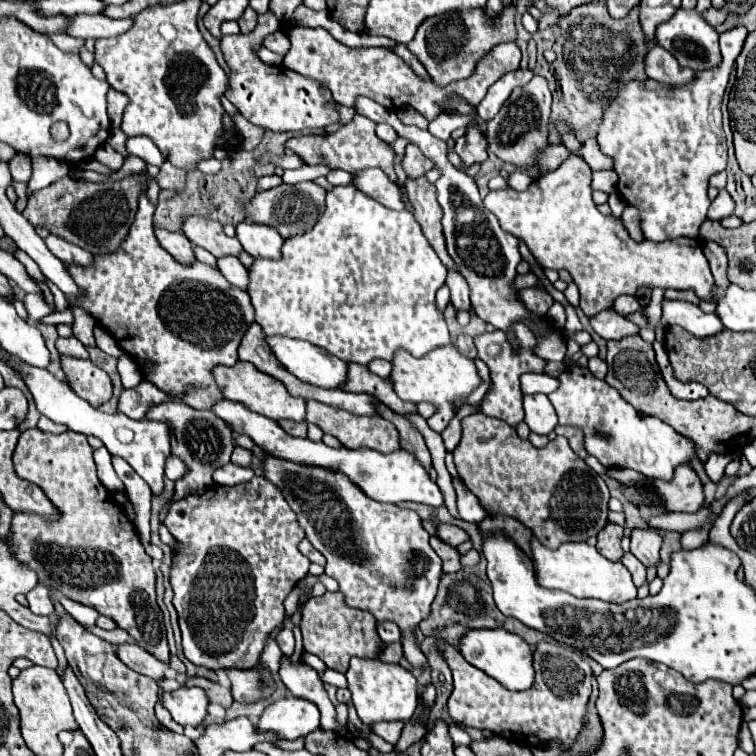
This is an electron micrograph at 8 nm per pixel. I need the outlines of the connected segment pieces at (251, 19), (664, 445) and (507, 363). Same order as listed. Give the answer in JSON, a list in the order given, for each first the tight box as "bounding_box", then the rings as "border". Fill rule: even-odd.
[{"bounding_box":[238,7,258,33],"border":[[[246,7],[246,11],[244,11],[242,19],[238,21],[238,25],[240,25],[242,33],[250,33],[250,31],[254,31],[256,23],[258,23],[258,13],[256,13],[252,7]]]},{"bounding_box":[548,367,696,479],"border":[[[568,367],[558,375],[560,387],[548,397],[556,409],[560,425],[580,427],[588,455],[594,455],[604,467],[634,469],[646,477],[672,479],[674,467],[688,463],[696,455],[694,443],[658,417],[642,417],[620,393],[606,381],[596,379],[588,369]]]},{"bounding_box":[474,323,546,427],"border":[[[518,323],[518,341],[522,345],[520,353],[512,351],[512,345],[508,343],[508,337],[504,331],[492,331],[492,333],[484,333],[474,337],[476,349],[478,349],[478,357],[490,367],[490,377],[492,377],[492,391],[488,391],[488,395],[484,397],[484,413],[488,417],[496,417],[502,419],[506,423],[510,423],[512,427],[516,427],[522,419],[524,419],[524,411],[522,411],[522,391],[520,391],[520,375],[534,371],[534,373],[542,373],[546,361],[538,359],[532,349],[534,349],[534,333],[530,329],[526,329],[524,323]]]}]

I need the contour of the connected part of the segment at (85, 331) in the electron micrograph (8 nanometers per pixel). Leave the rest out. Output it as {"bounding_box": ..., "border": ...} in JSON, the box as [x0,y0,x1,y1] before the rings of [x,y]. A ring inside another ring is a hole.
{"bounding_box":[72,307,96,347],"border":[[[74,307],[72,311],[74,311],[74,325],[72,325],[72,329],[74,329],[74,337],[76,337],[78,341],[82,341],[86,347],[94,347],[96,343],[94,343],[92,327],[96,325],[96,321],[90,319],[90,315],[88,315],[86,311],[78,309],[78,307]]]}

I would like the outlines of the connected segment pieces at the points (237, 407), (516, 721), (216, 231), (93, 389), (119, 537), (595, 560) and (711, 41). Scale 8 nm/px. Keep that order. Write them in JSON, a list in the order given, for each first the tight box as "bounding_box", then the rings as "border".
[{"bounding_box":[212,399,444,507],"border":[[[228,399],[218,401],[212,411],[232,423],[236,433],[244,433],[250,435],[252,441],[268,455],[274,455],[278,459],[286,459],[286,461],[294,461],[294,463],[302,463],[302,465],[312,465],[312,467],[322,467],[322,469],[332,469],[332,471],[342,471],[342,475],[348,475],[352,479],[352,483],[364,491],[370,499],[380,501],[380,503],[404,503],[404,501],[414,501],[414,503],[424,503],[430,507],[440,507],[444,503],[442,493],[438,489],[438,485],[428,477],[428,471],[422,467],[422,463],[418,463],[418,459],[414,455],[408,455],[406,449],[398,449],[392,451],[388,455],[374,451],[374,449],[346,449],[346,447],[328,447],[322,441],[314,443],[310,439],[298,439],[288,435],[286,431],[282,431],[282,427],[258,413],[248,411],[242,403],[234,403]]]},{"bounding_box":[436,639,592,747],"border":[[[436,639],[436,649],[446,659],[454,675],[454,691],[448,699],[452,721],[476,729],[488,729],[522,747],[546,745],[550,739],[558,739],[566,747],[574,745],[576,735],[584,725],[582,715],[592,691],[592,669],[576,649],[558,641],[538,641],[532,649],[536,677],[532,687],[526,691],[510,691],[492,677],[486,677],[486,673],[466,663],[458,649],[450,647],[444,639]]]},{"bounding_box":[182,217,242,257],"border":[[[188,217],[182,223],[182,233],[194,245],[200,245],[206,251],[210,251],[214,257],[238,255],[242,251],[242,245],[236,237],[226,237],[222,225],[206,217]]]},{"bounding_box":[60,355,112,407],"border":[[[60,355],[60,367],[68,379],[72,391],[86,399],[92,407],[100,407],[112,397],[110,377],[88,359],[76,359]]]},{"bounding_box":[8,429,170,663],"border":[[[28,429],[20,435],[16,451],[14,451],[16,473],[26,481],[36,483],[46,493],[46,497],[50,497],[60,517],[54,521],[48,521],[35,514],[15,512],[12,527],[8,533],[10,553],[22,565],[30,567],[38,575],[40,585],[48,585],[60,591],[64,597],[76,603],[88,605],[96,609],[100,615],[110,617],[120,629],[132,635],[134,641],[142,649],[150,651],[156,659],[162,659],[162,663],[170,663],[166,627],[164,627],[162,611],[156,603],[156,593],[154,593],[156,575],[154,575],[152,559],[144,553],[144,547],[140,545],[138,533],[134,525],[130,523],[130,519],[114,503],[112,495],[104,489],[104,485],[96,477],[92,451],[94,449],[86,441],[86,437],[80,433],[72,433],[72,431],[54,435],[54,433],[44,433],[40,429]]]},{"bounding_box":[530,535,636,603],"border":[[[534,535],[530,539],[532,555],[534,555],[534,573],[536,583],[546,589],[560,589],[574,597],[594,597],[610,603],[624,603],[636,597],[636,587],[632,583],[632,577],[628,569],[622,563],[612,563],[606,557],[602,557],[596,547],[590,547],[588,543],[564,543],[558,549],[544,547]]]},{"bounding_box":[656,9,720,71],"border":[[[678,9],[668,21],[660,23],[656,29],[656,43],[668,49],[682,67],[690,67],[694,71],[704,71],[720,65],[720,51],[718,51],[718,33],[712,29],[704,17],[696,9]]]}]

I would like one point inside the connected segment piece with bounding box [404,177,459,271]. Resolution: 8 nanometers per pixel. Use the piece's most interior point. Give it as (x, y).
(422, 193)

